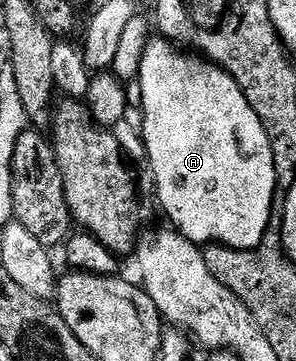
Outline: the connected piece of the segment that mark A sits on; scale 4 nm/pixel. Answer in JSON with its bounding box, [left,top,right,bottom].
[136,37,280,251]

